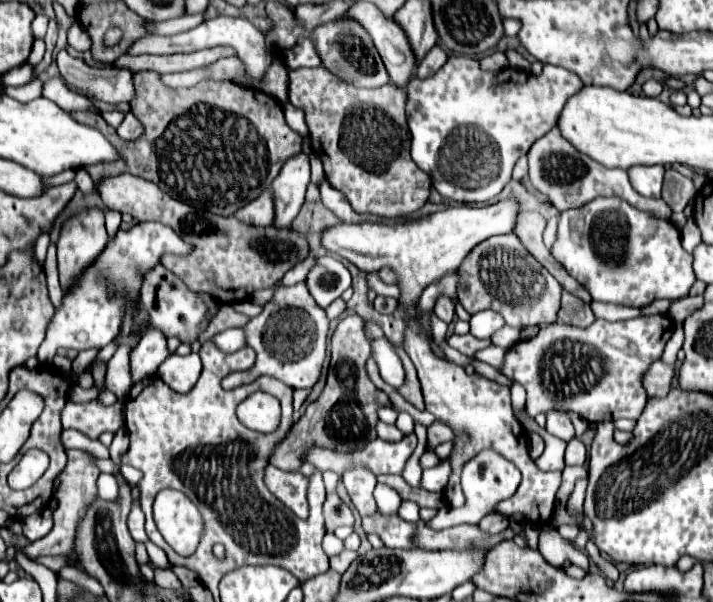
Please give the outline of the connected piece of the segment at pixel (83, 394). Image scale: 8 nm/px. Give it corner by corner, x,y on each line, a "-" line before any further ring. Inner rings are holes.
74,385
69,392
69,398
76,403
87,403
96,399
99,393
99,390
95,386
91,389
85,390
78,385

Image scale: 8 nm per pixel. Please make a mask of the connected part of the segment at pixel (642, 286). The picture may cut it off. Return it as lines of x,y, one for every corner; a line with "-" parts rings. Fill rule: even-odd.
598,197
582,207
562,211
558,223
558,239
554,243
552,255
580,285
584,285
594,301
614,305
646,307
654,299
676,301
686,297
692,283
696,281
692,269
694,259
682,249
680,231
670,221
658,221
648,213
632,207
628,201
622,201
620,197

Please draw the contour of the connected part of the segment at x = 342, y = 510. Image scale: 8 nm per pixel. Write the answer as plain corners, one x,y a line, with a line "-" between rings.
336,493
326,495
324,519
326,519
326,531
328,533
334,533
334,529
340,527
340,525
350,525
352,527
352,523
354,523
352,511
338,499

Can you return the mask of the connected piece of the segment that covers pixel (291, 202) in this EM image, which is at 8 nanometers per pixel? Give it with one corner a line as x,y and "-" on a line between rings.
298,153
290,157
278,177
272,183
274,205
276,205
276,221
278,227
290,227
292,219
298,215
306,187
310,183
310,161
306,153

